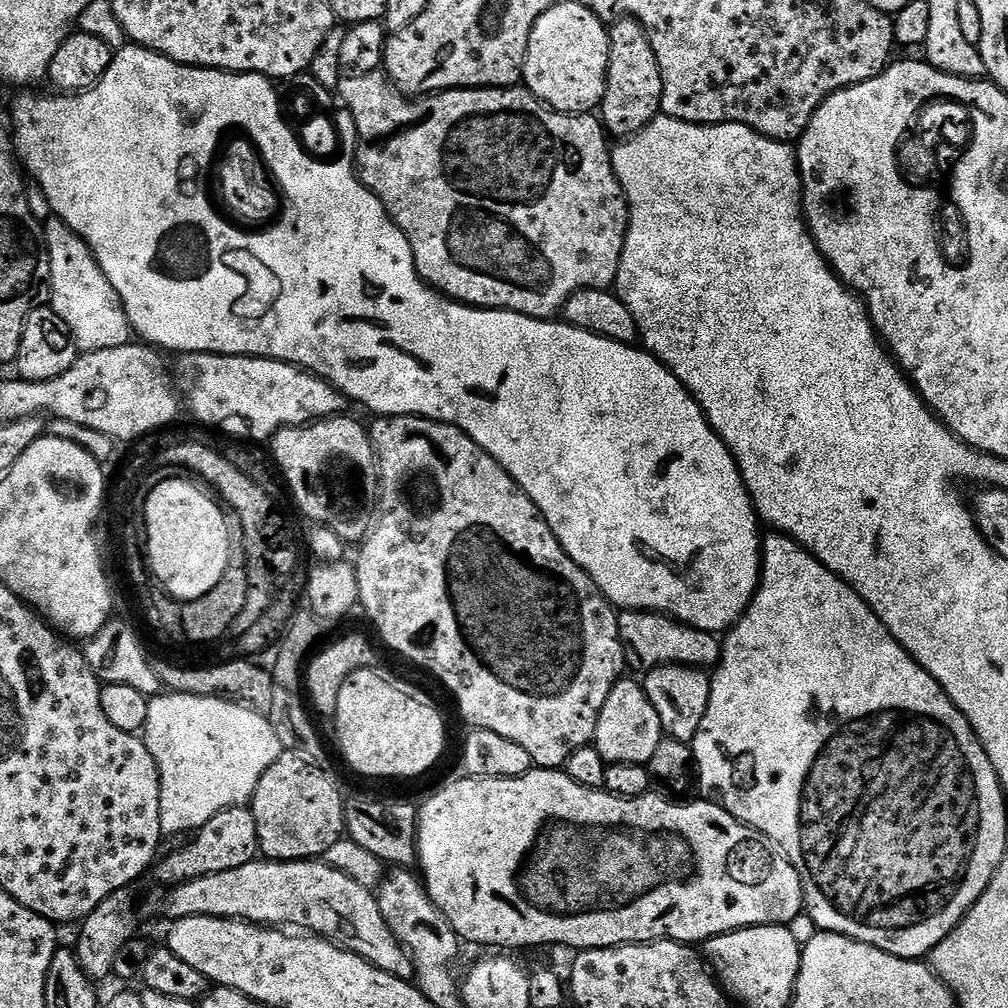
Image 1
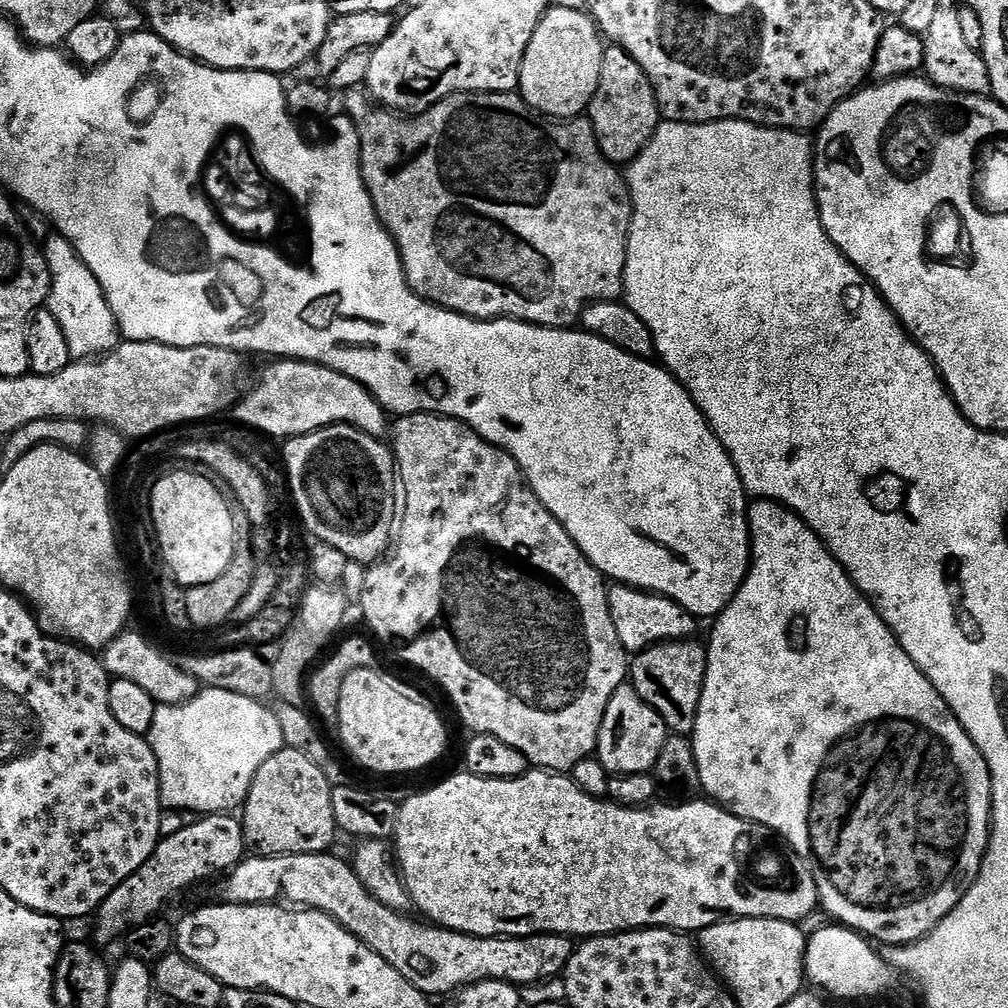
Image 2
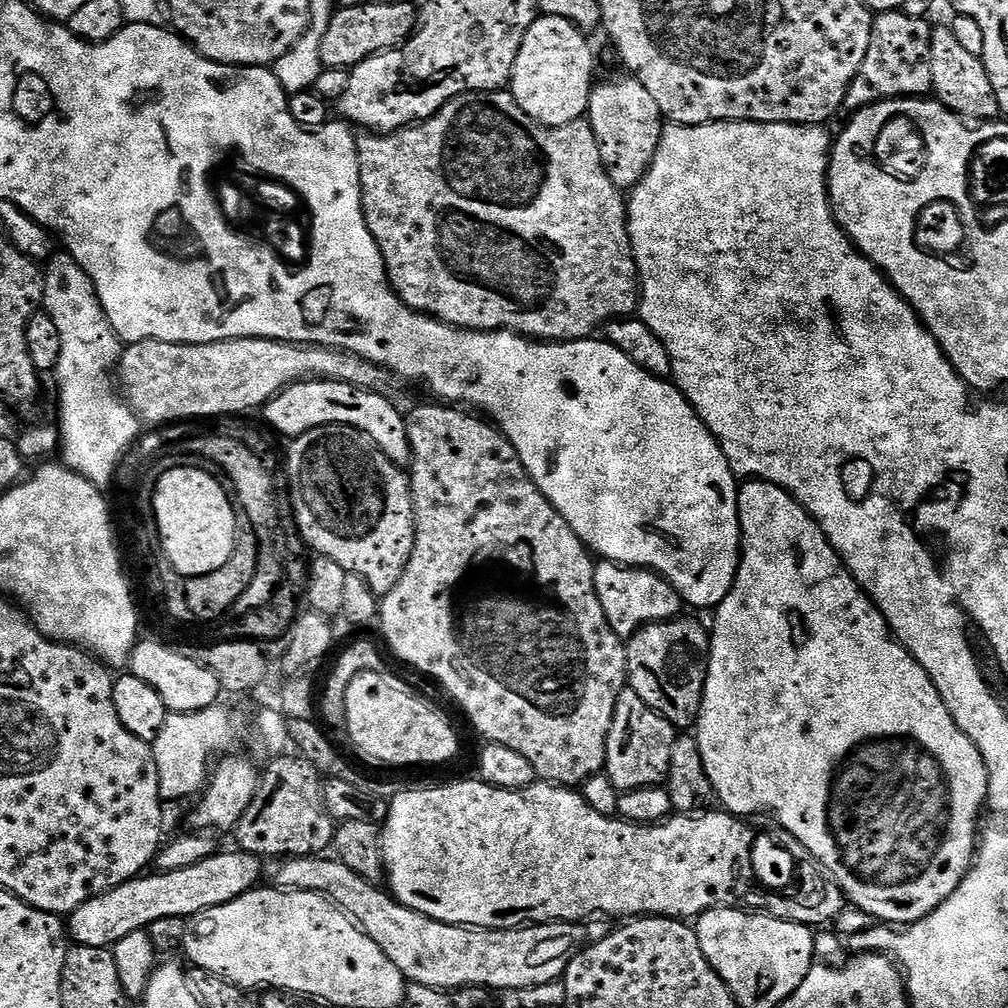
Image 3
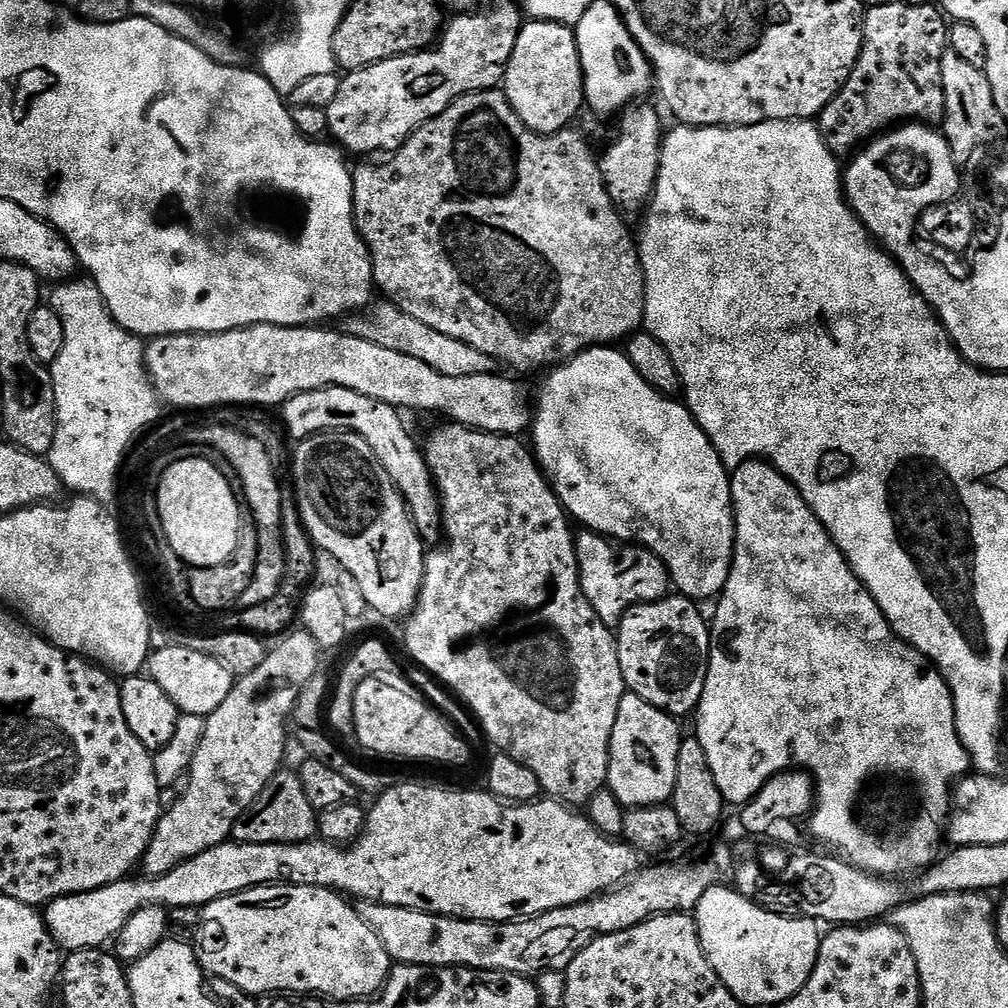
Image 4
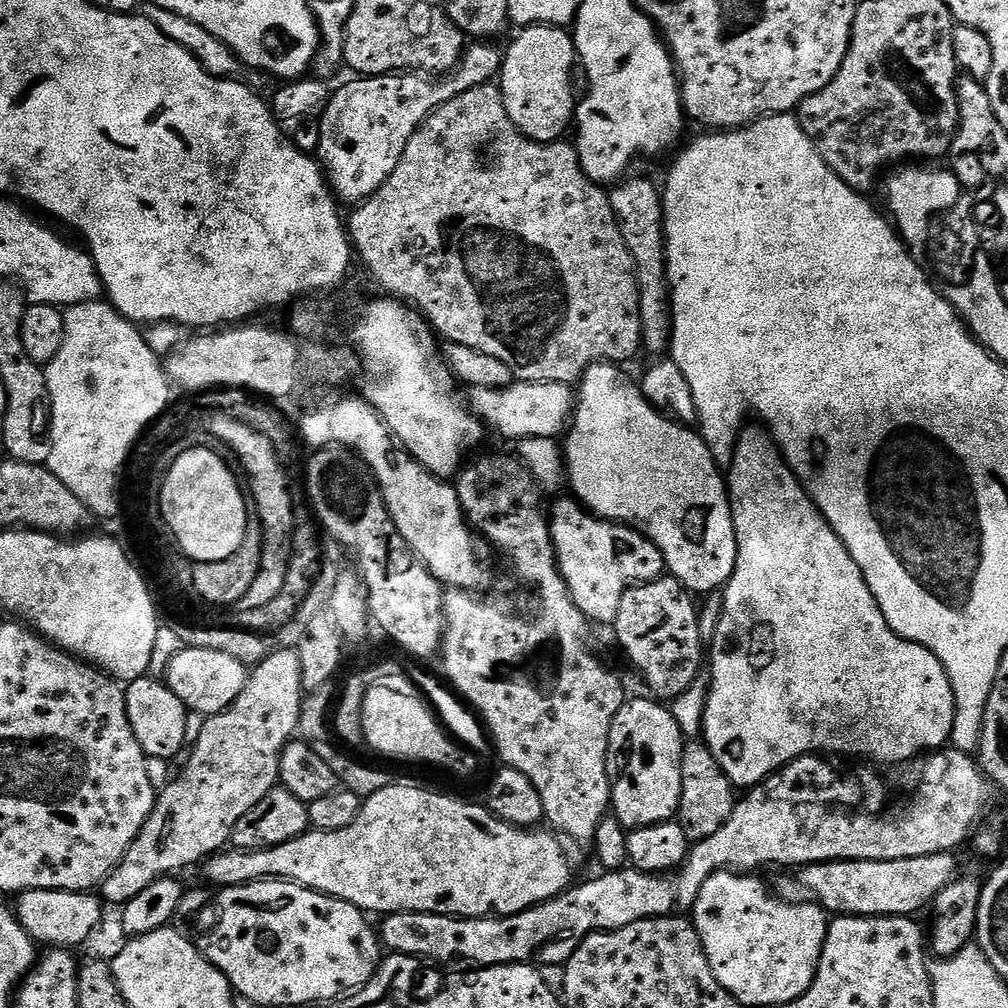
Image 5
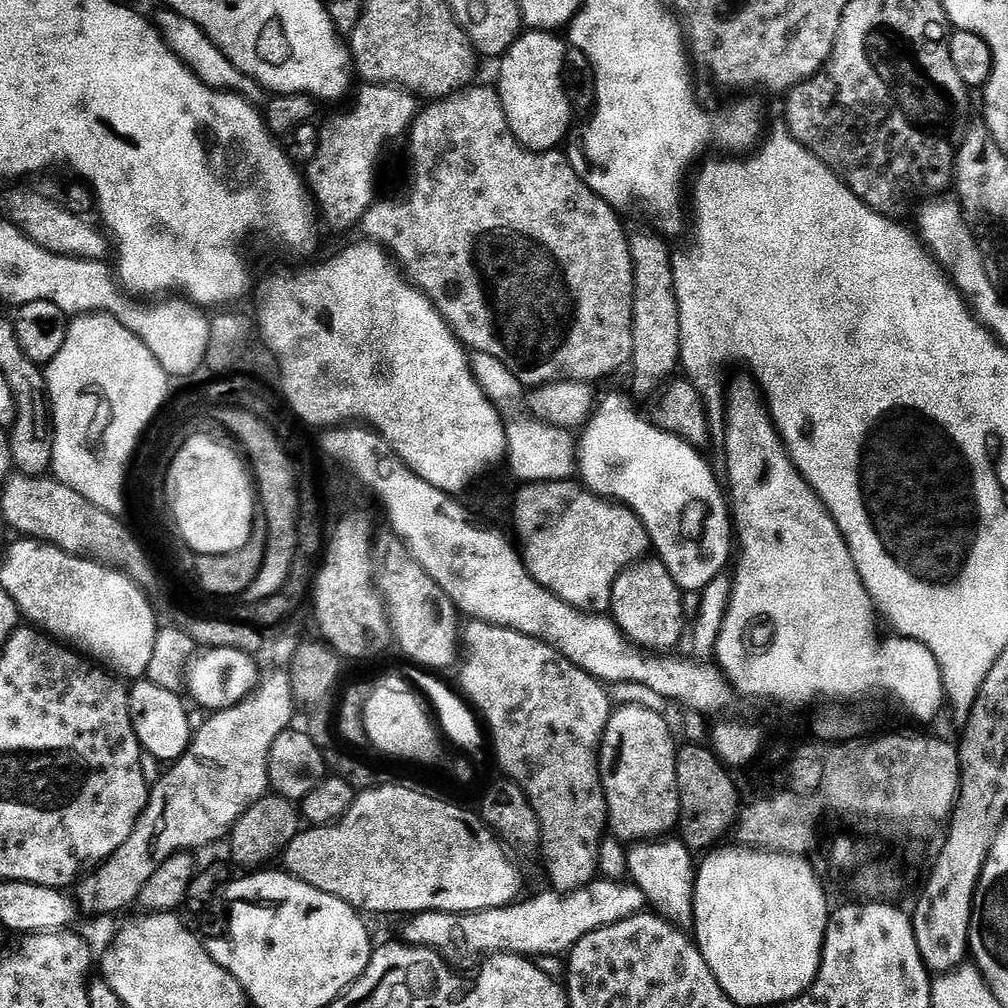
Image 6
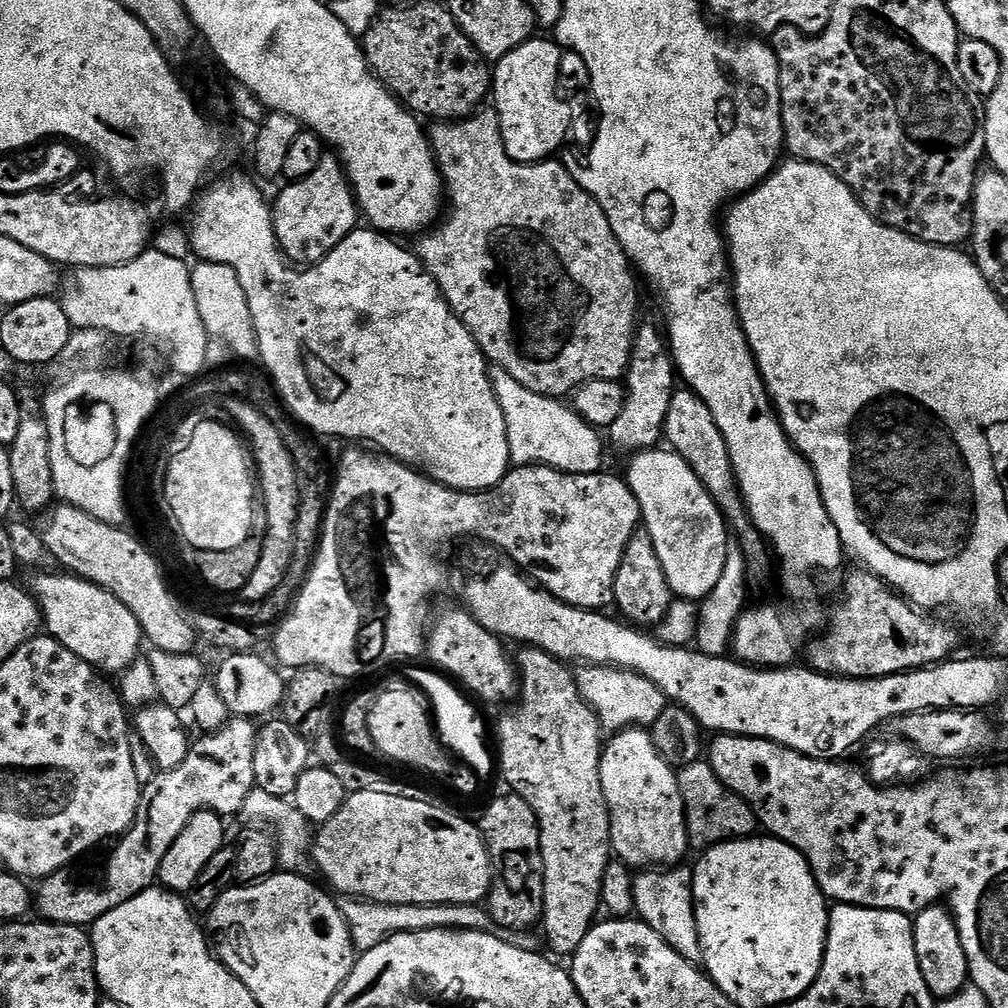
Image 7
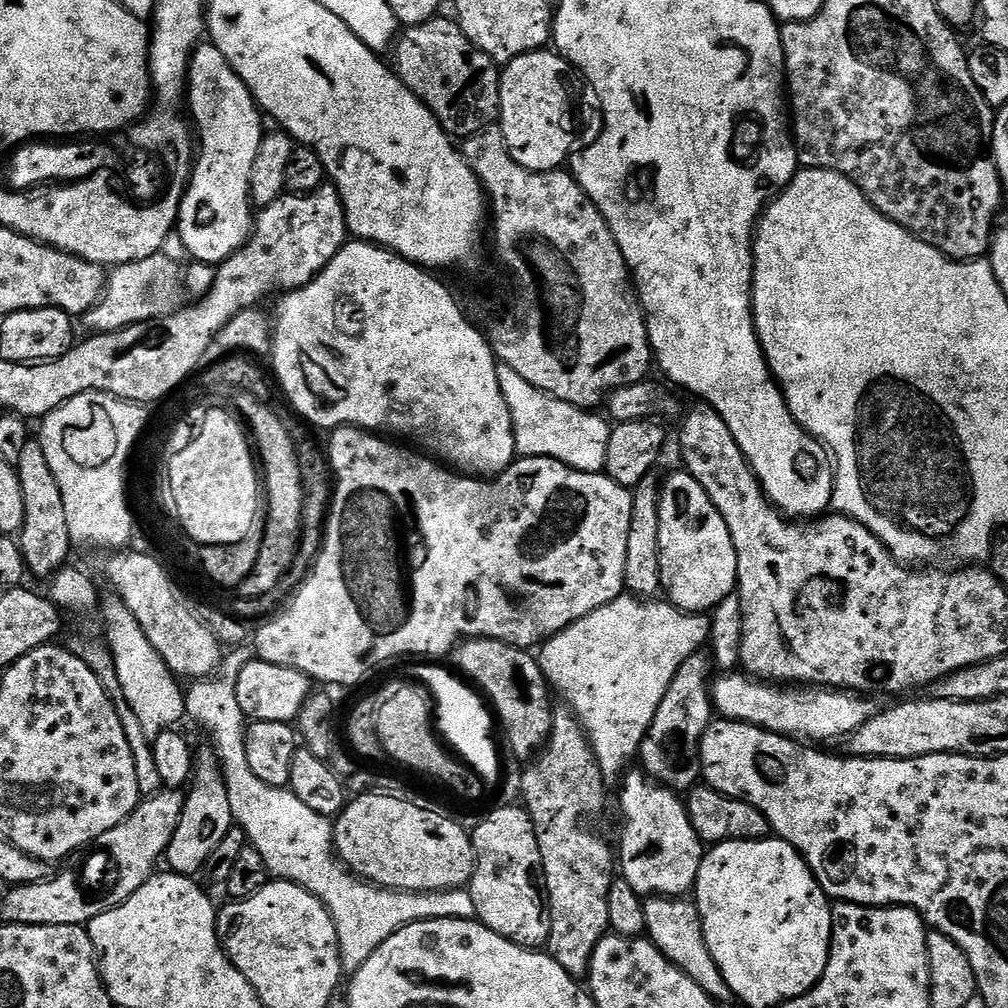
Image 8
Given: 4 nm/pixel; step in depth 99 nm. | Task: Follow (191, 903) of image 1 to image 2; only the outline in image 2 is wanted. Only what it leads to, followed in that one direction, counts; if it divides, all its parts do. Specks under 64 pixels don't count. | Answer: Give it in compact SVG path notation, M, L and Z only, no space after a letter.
M321 854L318 856L257 856L245 858L227 873L224 884L223 899L230 904L275 904L280 901L287 902L292 906L302 908L313 908L315 912L324 912L330 918L334 918L346 930L350 930L350 934L354 934L366 946L370 946L370 950L374 950L374 954L378 954L382 958L386 958L386 962L390 962L390 966L394 966L394 970L398 970L398 974L402 974L402 978L406 978L411 984L417 988L419 992L424 993L429 998L447 997L449 994L455 994L468 984L477 984L483 980L506 980L509 984L517 986L538 984L541 981L548 981L552 977L559 977L563 973L564 967L570 962L574 951L574 944L567 936L553 936L545 934L542 936L471 936L465 932L452 932L448 928L433 926L428 922L421 922L419 919L411 920L411 915L403 912L395 912L386 906L382 906L382 902L378 902L378 898L374 898L370 894L370 890L366 890L366 886L362 886L362 882L358 882L358 874L354 874L351 863L347 859L340 859L335 854Z

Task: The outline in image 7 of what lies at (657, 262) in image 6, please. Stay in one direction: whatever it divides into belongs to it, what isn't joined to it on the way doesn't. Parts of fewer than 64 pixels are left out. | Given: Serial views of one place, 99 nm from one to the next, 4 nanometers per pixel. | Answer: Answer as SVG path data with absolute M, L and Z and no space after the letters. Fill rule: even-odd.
M652 324L639 325L636 340L632 343L632 361L626 373L626 397L622 414L606 430L607 439L620 452L635 454L657 447L664 440L664 423L670 410L672 393L678 388L676 363L672 361L672 349L665 333ZM609 436L609 437L608 437Z

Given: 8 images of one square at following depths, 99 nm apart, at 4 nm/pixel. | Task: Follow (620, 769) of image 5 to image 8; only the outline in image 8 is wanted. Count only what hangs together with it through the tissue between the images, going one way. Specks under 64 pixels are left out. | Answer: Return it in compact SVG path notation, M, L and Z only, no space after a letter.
M629 771L623 777L624 789L620 792L620 812L624 815L624 829L620 832L618 848L618 872L623 880L630 882L642 898L649 896L674 896L684 898L695 889L698 870L704 861L706 845L698 838L688 817L685 801L663 784L655 783L643 771Z

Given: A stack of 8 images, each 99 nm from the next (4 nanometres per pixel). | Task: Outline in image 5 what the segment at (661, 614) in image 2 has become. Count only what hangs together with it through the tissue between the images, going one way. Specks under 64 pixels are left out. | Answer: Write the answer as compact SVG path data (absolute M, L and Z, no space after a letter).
M575 498L558 501L553 506L552 512L550 508L550 531L552 533L552 549L556 552L556 564L570 590L572 601L593 625L615 625L618 602L622 600L622 594L626 594L626 590L634 584L659 580L661 576L665 575L666 565L662 550L658 550L658 546L654 546L654 542L648 539L644 533L636 531L629 525L615 520L606 520L589 512Z

